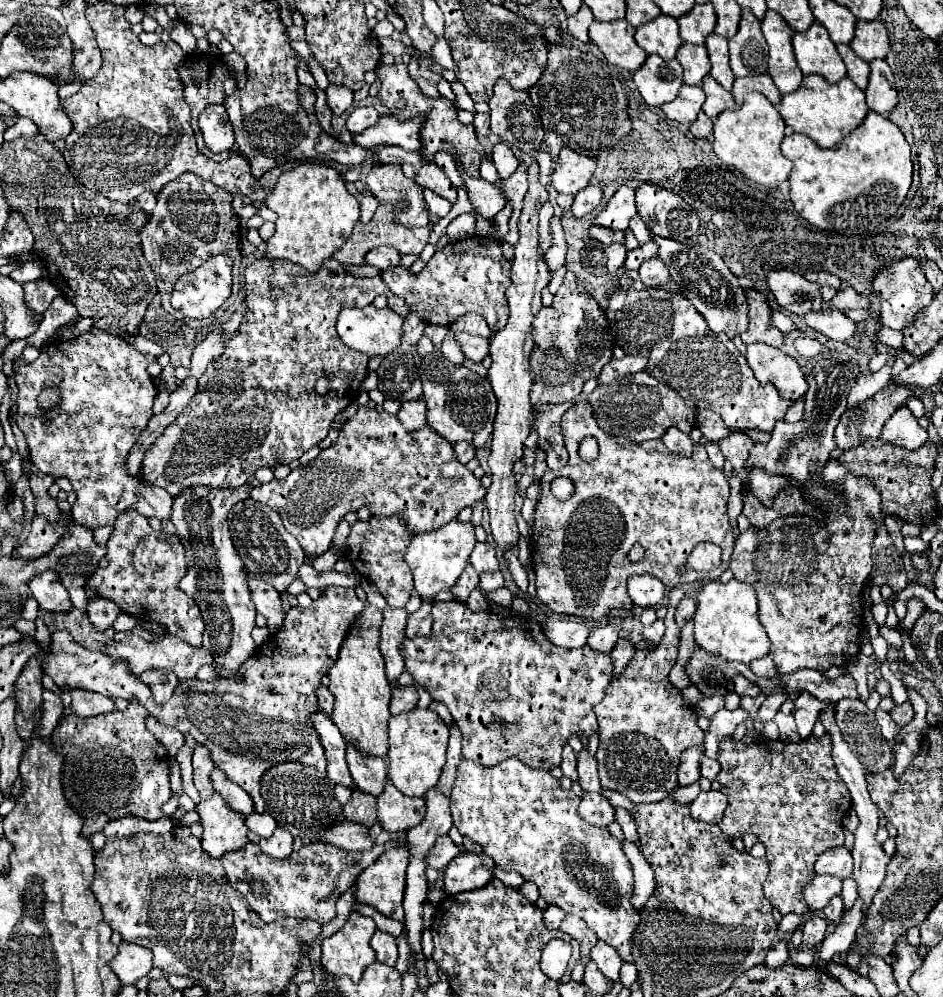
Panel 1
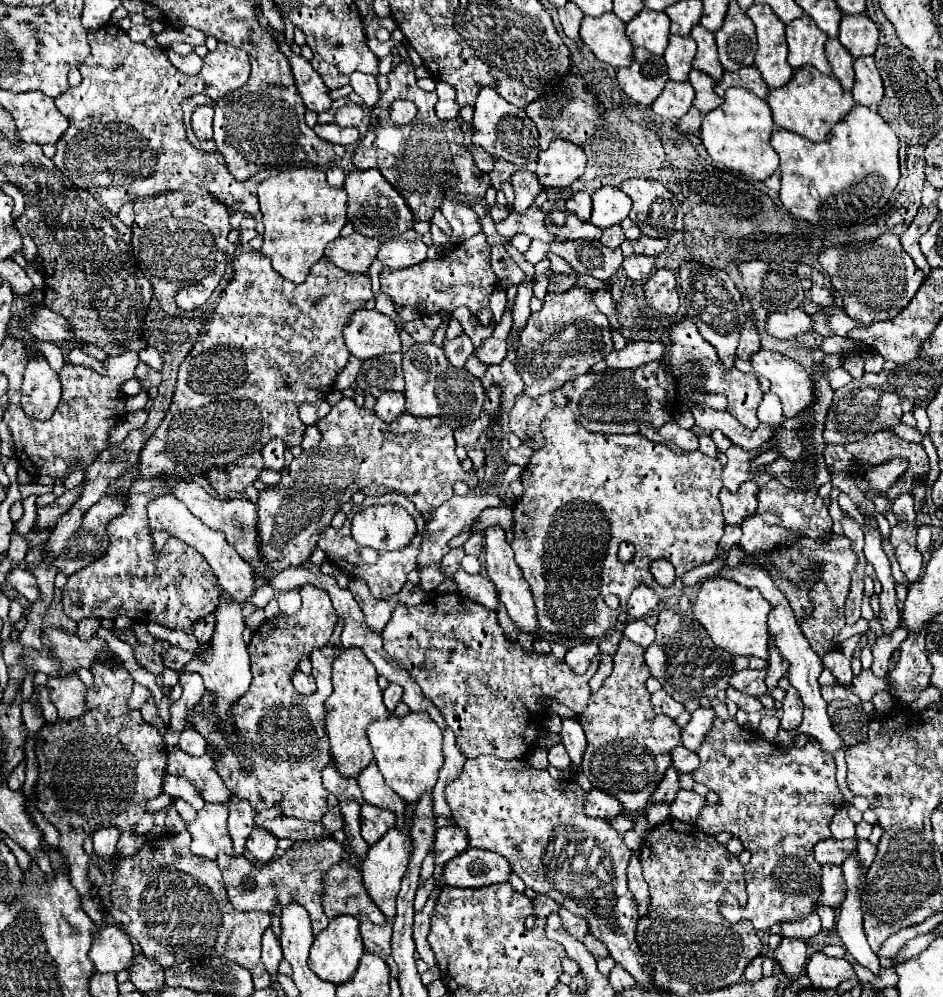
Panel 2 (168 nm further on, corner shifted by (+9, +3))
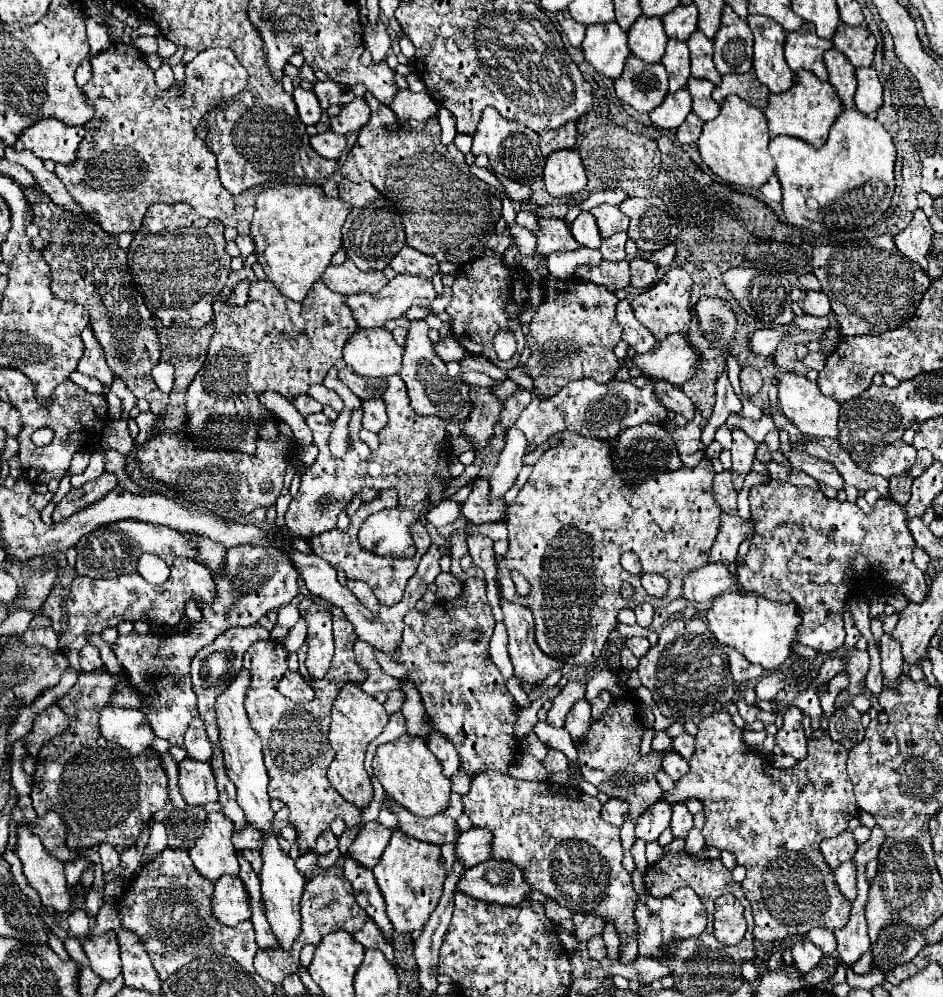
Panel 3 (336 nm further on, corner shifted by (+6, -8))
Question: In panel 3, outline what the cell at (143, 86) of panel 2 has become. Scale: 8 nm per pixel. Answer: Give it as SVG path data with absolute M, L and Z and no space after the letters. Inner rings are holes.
M113 43L107 51L101 51L91 57L93 77L83 87L87 101L93 103L95 115L85 125L85 139L79 147L79 159L73 165L57 165L55 175L65 183L67 191L73 199L89 213L95 215L95 221L109 235L119 235L123 231L137 233L143 221L143 215L151 203L181 203L187 201L195 207L195 211L207 219L219 219L235 213L233 195L221 185L217 175L215 155L209 151L203 139L197 137L195 129L201 117L213 107L217 101L229 99L247 87L247 71L237 61L235 53L229 49L207 49L205 57L197 55L193 63L187 65L187 85L181 91L173 87L169 91L159 91L153 69L145 63L145 55L141 55L133 45Z

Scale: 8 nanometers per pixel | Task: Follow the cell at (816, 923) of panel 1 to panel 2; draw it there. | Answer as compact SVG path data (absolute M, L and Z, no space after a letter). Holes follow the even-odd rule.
M782 938L780 946L774 950L774 960L780 962L782 970L792 978L804 972L806 958L806 942L798 938Z

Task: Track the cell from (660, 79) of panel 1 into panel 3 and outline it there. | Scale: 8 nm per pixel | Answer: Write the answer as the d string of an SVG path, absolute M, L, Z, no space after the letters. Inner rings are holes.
M629 55L623 75L615 79L615 93L639 113L649 113L663 103L667 93L667 73L661 63L645 63Z

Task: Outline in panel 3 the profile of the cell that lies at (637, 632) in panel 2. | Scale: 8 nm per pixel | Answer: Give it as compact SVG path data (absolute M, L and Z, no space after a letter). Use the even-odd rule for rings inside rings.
M629 637L629 639L625 641L625 645L631 649L631 653L633 653L635 657L643 657L643 655L647 653L647 649L651 647L645 637Z

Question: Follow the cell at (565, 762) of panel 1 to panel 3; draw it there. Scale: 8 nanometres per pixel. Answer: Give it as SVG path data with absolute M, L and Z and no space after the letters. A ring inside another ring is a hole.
M549 749L549 751L547 751L547 757L543 759L543 767L545 767L549 773L567 771L567 769L569 769L569 761L567 761L567 757L565 757L561 751Z

